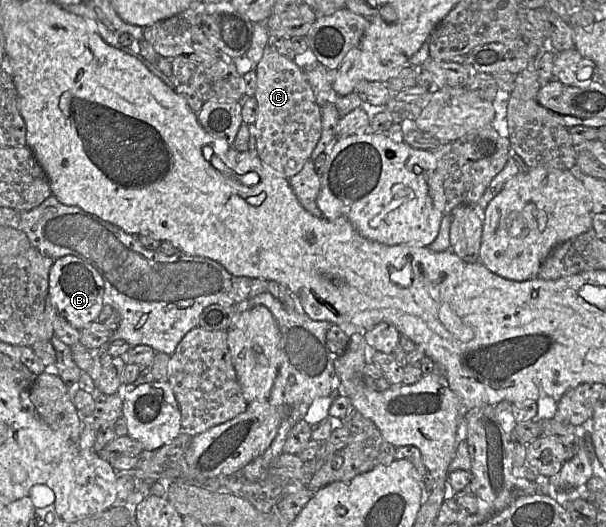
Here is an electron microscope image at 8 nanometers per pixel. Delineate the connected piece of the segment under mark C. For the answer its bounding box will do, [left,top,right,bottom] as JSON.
[253,46,321,179]

